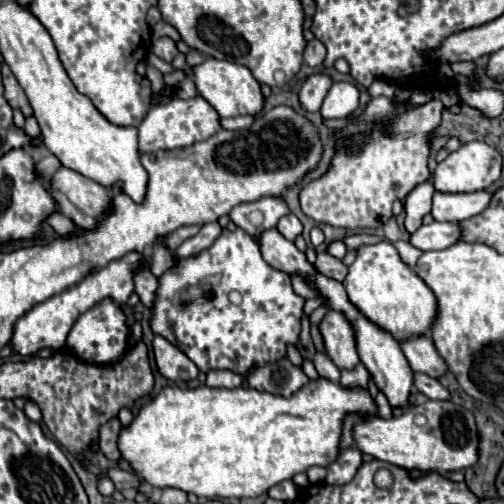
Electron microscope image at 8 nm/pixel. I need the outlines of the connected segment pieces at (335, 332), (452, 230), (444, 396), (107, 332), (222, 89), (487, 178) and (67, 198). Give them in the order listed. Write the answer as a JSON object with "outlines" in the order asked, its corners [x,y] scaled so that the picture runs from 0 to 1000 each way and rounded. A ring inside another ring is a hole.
{"outlines":[[[[649,619],[633,643],[645,698],[669,730],[700,734],[712,722],[712,702],[704,690],[704,659],[688,631],[673,619]]],[[[859,440],[839,444],[812,468],[812,484],[831,496],[879,496],[911,480],[911,444],[895,440]]],[[[819,738],[819,770],[855,794],[891,794],[891,778],[871,762],[871,754],[835,738]]],[[[204,595],[188,611],[173,615],[157,635],[149,639],[145,655],[133,667],[133,687],[149,690],[153,706],[165,706],[165,714],[181,714],[185,722],[224,722],[244,706],[256,679],[256,651],[248,643],[248,623],[224,595]]],[[[407,115],[399,127],[383,131],[383,163],[391,171],[391,183],[399,194],[407,194],[438,234],[454,230],[482,230],[482,226],[510,226],[518,222],[526,198],[514,179],[514,163],[502,155],[494,135],[450,123],[450,119],[431,119],[431,115]]],[[[927,282],[915,286],[903,302],[891,302],[891,310],[867,325],[859,341],[859,365],[871,381],[942,381],[970,373],[982,357],[994,349],[994,310],[990,302],[962,286],[962,282]]],[[[125,329],[97,353],[97,381],[113,417],[165,452],[185,452],[220,409],[220,389],[200,365]]]]}

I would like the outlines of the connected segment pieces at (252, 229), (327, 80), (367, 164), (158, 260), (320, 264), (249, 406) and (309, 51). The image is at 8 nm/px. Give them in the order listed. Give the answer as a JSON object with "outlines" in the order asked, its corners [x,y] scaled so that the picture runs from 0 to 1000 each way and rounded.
{"outlines":[[[[522,393],[506,405],[466,409],[454,429],[474,452],[482,452],[502,476],[510,476],[526,456],[542,452],[565,425],[573,425],[573,413],[562,397]]],[[[629,143],[629,147],[617,147],[597,179],[593,179],[593,194],[597,194],[597,210],[609,218],[609,222],[629,222],[653,183],[653,175],[661,171],[661,159],[657,151],[641,147],[641,143]]],[[[851,198],[847,206],[812,218],[808,226],[784,234],[780,258],[784,270],[768,274],[756,254],[744,254],[732,286],[720,294],[720,306],[712,310],[692,310],[688,302],[669,302],[653,341],[621,357],[597,377],[597,417],[617,429],[625,440],[645,440],[657,448],[681,448],[681,452],[752,452],[776,433],[776,409],[788,393],[804,393],[831,361],[851,357],[851,333],[847,333],[847,313],[851,313],[851,266],[871,250],[875,242],[875,222],[879,222],[875,198]]],[[[315,476],[304,488],[304,508],[300,508],[300,540],[308,548],[319,548],[331,532],[339,532],[339,524],[347,524],[347,504],[335,500],[331,492],[323,492],[323,476]]],[[[629,500],[625,532],[629,532],[637,544],[657,548],[657,552],[665,552],[665,556],[673,556],[673,560],[681,560],[685,548],[688,548],[688,528],[681,528],[677,516],[661,512],[661,508],[649,504],[649,500]]],[[[629,750],[629,754],[613,754],[597,774],[581,778],[573,790],[554,786],[554,782],[534,782],[534,778],[514,778],[506,770],[419,770],[419,766],[395,766],[387,774],[363,770],[363,766],[327,766],[312,790],[304,790],[296,802],[288,802],[276,821],[264,829],[256,849],[244,849],[236,861],[236,893],[244,901],[244,909],[264,925],[264,933],[292,952],[300,964],[312,968],[355,968],[367,972],[371,980],[383,976],[391,984],[403,988],[506,988],[526,980],[538,964],[581,948],[593,937],[609,937],[609,929],[617,925],[641,925],[649,929],[657,917],[665,917],[673,909],[673,873],[677,873],[677,857],[681,857],[681,837],[688,821],[708,821],[712,829],[736,829],[748,825],[748,798],[740,794],[740,786],[732,782],[728,770],[681,770],[673,758],[657,758],[649,750]]],[[[617,79],[609,83],[605,91],[605,103],[601,103],[601,115],[605,123],[617,131],[617,135],[629,135],[641,127],[641,111],[649,107],[649,99],[641,95],[641,87],[633,79]]]]}

